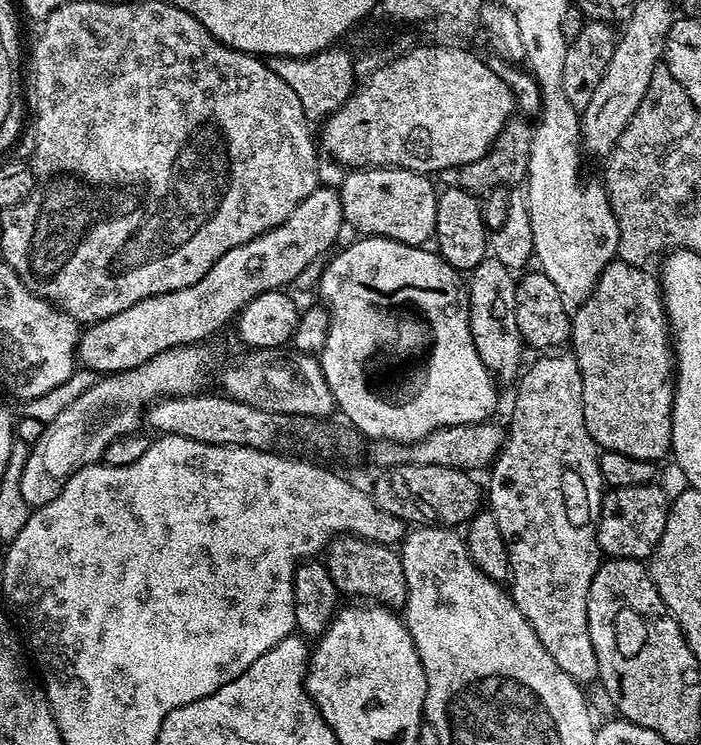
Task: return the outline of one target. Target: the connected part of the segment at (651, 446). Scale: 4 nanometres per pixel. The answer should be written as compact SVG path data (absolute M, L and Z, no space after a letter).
M623 262L608 264L600 272L594 290L571 313L570 348L582 374L582 406L586 430L601 449L630 454L660 462L672 447L672 393L674 391L674 349L670 343L668 317L664 315L664 297L660 283L643 267Z

